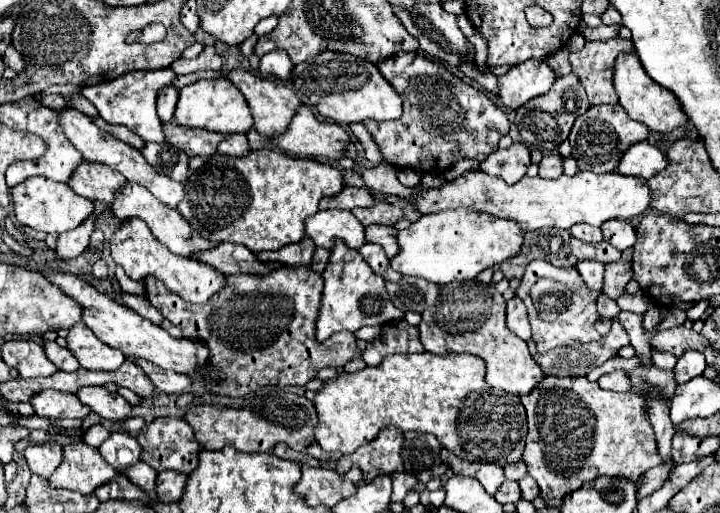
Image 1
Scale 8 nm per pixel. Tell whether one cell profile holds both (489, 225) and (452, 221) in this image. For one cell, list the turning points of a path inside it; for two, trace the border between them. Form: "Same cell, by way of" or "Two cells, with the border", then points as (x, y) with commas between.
Same cell, by way of (454, 224)

